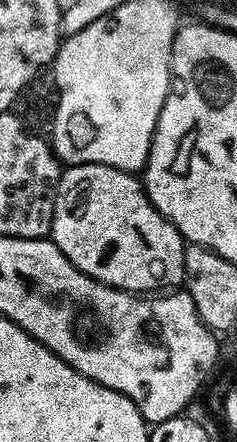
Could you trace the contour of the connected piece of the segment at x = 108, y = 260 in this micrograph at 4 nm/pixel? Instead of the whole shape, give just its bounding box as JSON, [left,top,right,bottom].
[50,165,186,295]

